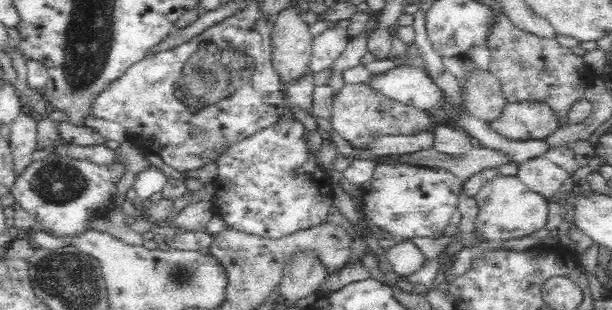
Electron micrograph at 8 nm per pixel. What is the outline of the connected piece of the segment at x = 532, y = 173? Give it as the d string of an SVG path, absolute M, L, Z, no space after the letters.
M543 156L521 163L517 174L528 189L536 191L546 199L556 194L570 176L569 172Z

